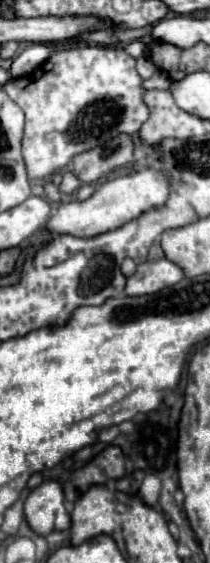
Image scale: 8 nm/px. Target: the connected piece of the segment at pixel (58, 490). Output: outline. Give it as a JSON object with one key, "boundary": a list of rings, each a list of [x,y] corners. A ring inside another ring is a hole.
{"boundary":[[[56,480],[42,482],[30,492],[24,502],[24,514],[30,528],[42,536],[52,530],[68,530],[72,524],[64,506],[64,490]]]}

